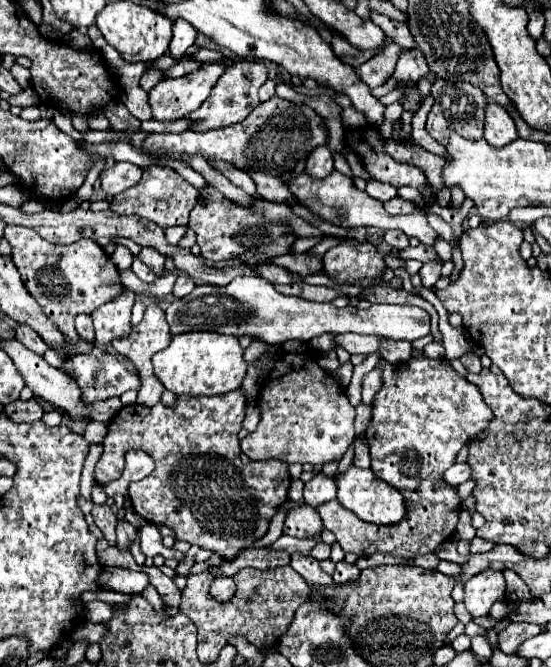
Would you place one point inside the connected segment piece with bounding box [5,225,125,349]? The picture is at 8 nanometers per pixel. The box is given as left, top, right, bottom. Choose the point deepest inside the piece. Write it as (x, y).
(66, 280)

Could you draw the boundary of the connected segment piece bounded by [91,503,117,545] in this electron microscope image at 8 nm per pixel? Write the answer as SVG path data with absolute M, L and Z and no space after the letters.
M105 503L105 505L93 505L93 511L91 511L93 519L95 519L95 525L103 531L105 539L115 545L115 527L117 527L117 517L115 513L111 511L111 507Z

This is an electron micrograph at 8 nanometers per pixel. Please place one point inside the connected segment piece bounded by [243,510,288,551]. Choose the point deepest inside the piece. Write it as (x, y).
(275, 530)

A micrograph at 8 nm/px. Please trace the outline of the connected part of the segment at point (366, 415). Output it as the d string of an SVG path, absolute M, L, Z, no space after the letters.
M361 403L357 407L357 417L355 417L355 433L357 433L357 439L363 439L365 437L365 429L371 421L371 407Z

